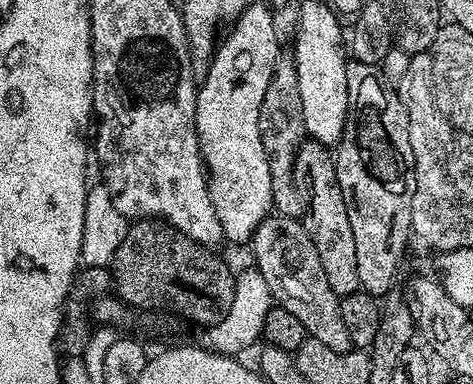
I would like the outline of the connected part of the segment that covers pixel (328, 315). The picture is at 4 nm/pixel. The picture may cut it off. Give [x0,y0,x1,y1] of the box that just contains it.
[250,215,352,353]

